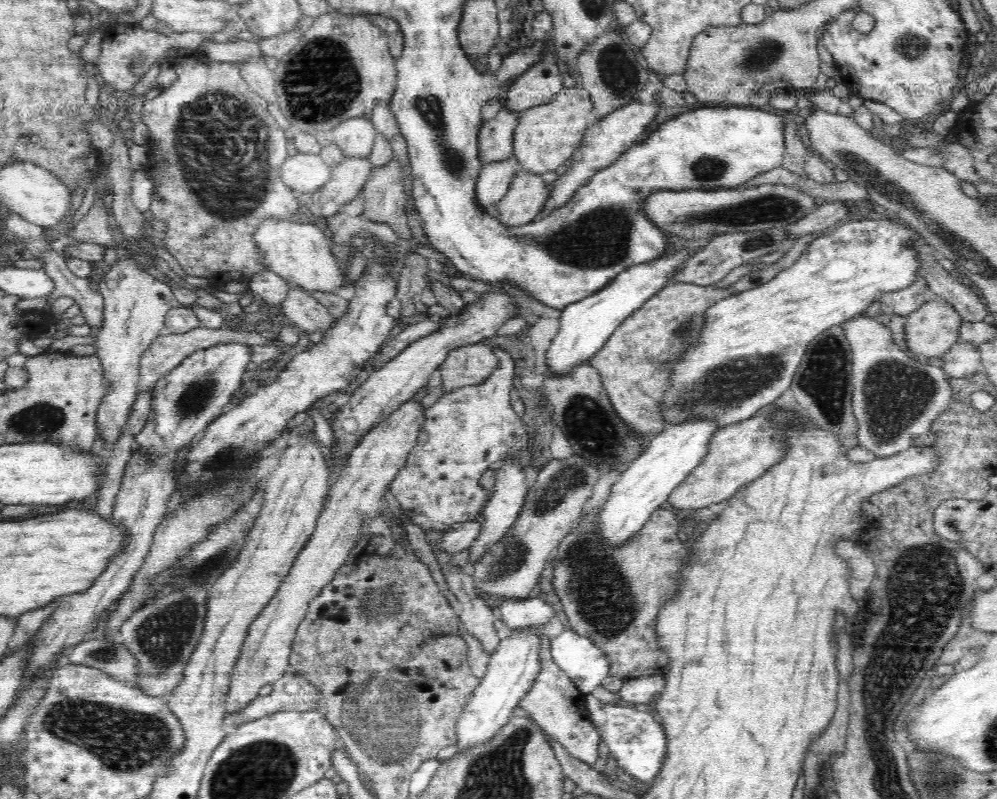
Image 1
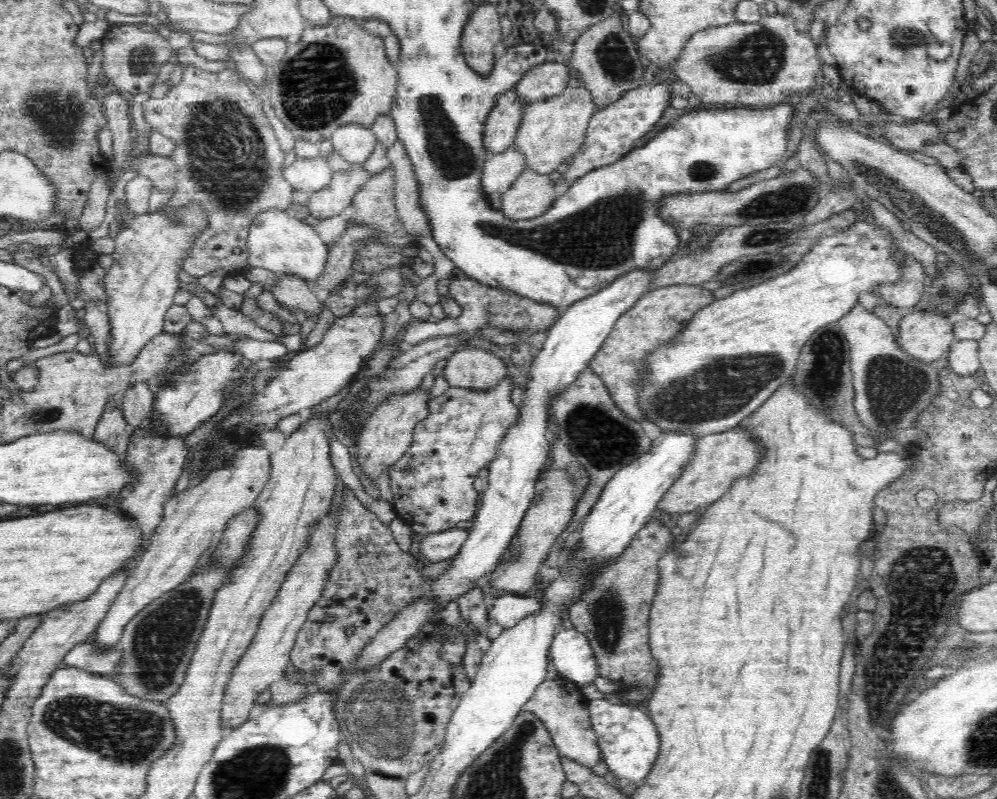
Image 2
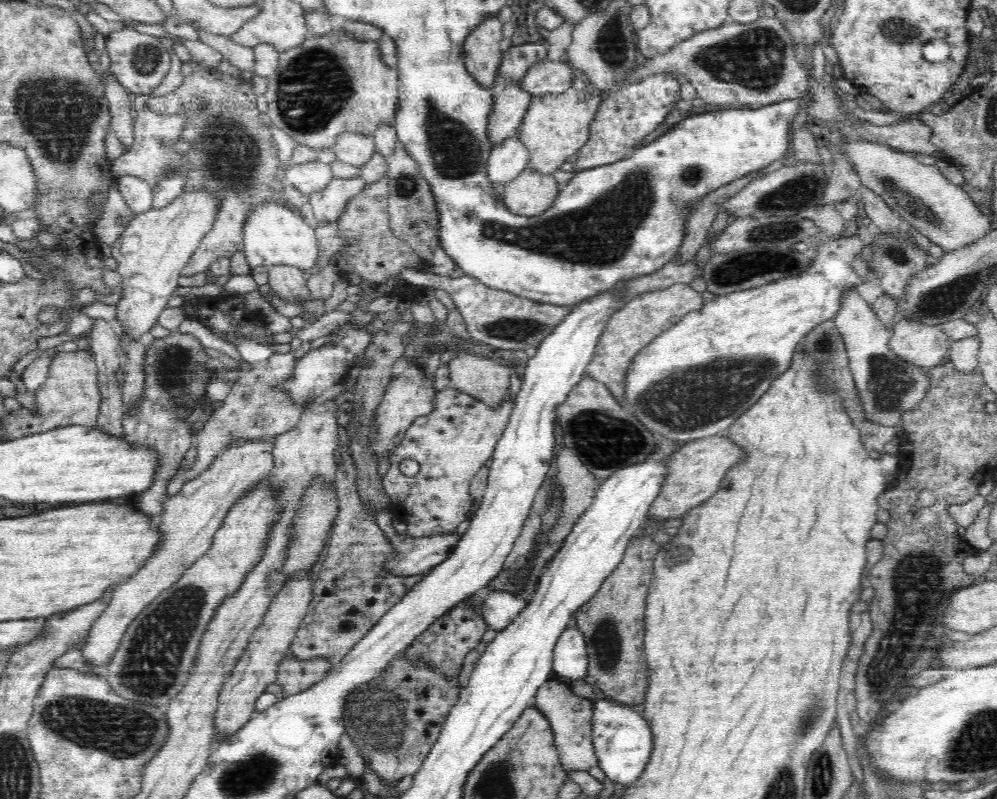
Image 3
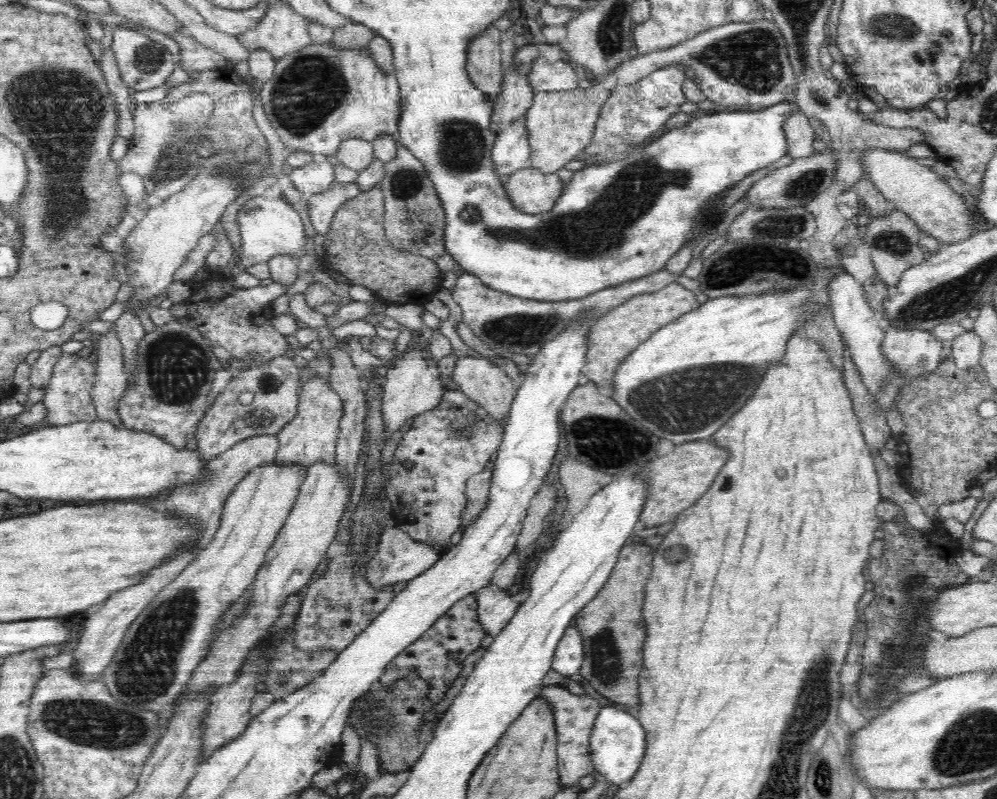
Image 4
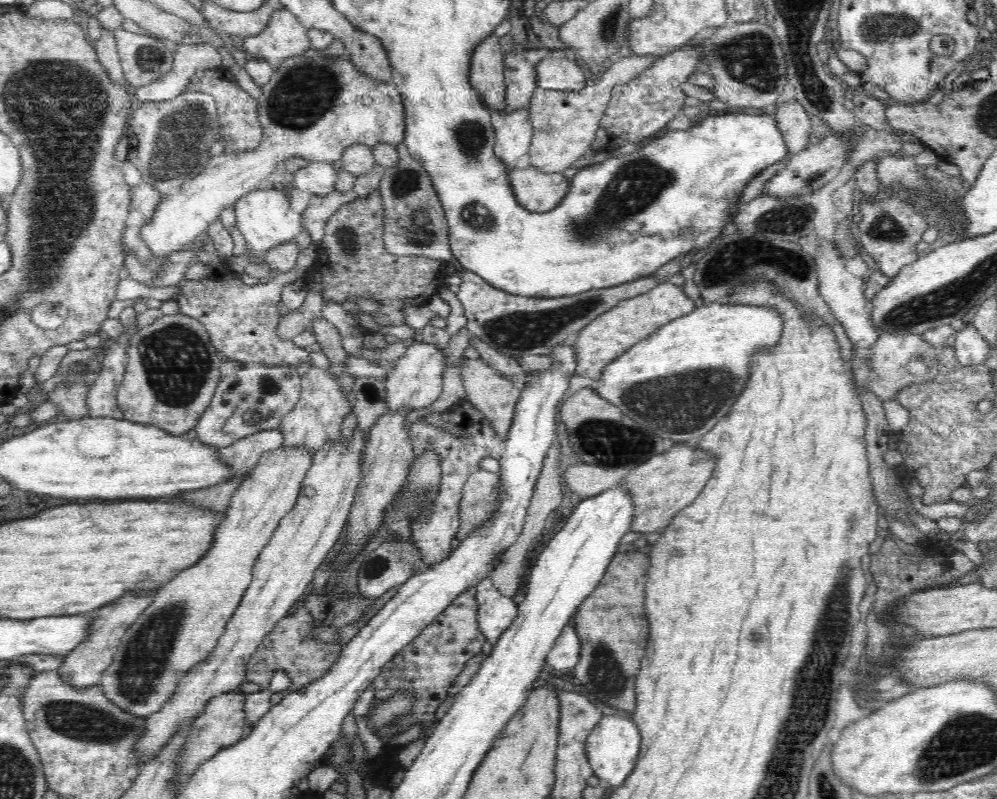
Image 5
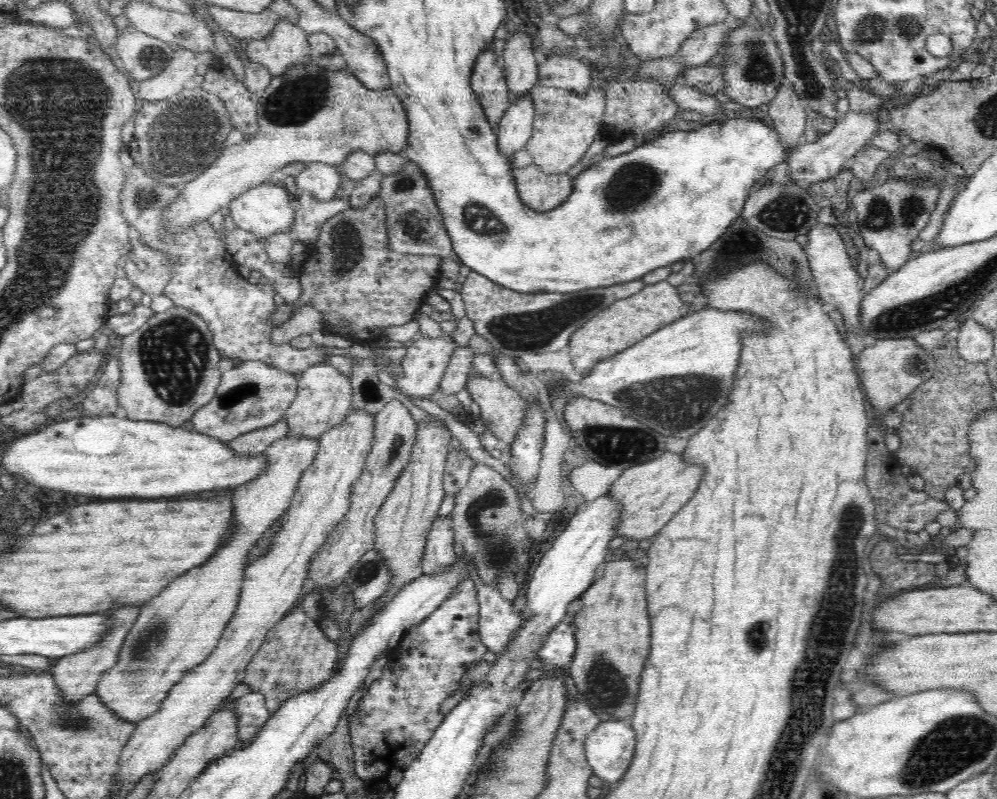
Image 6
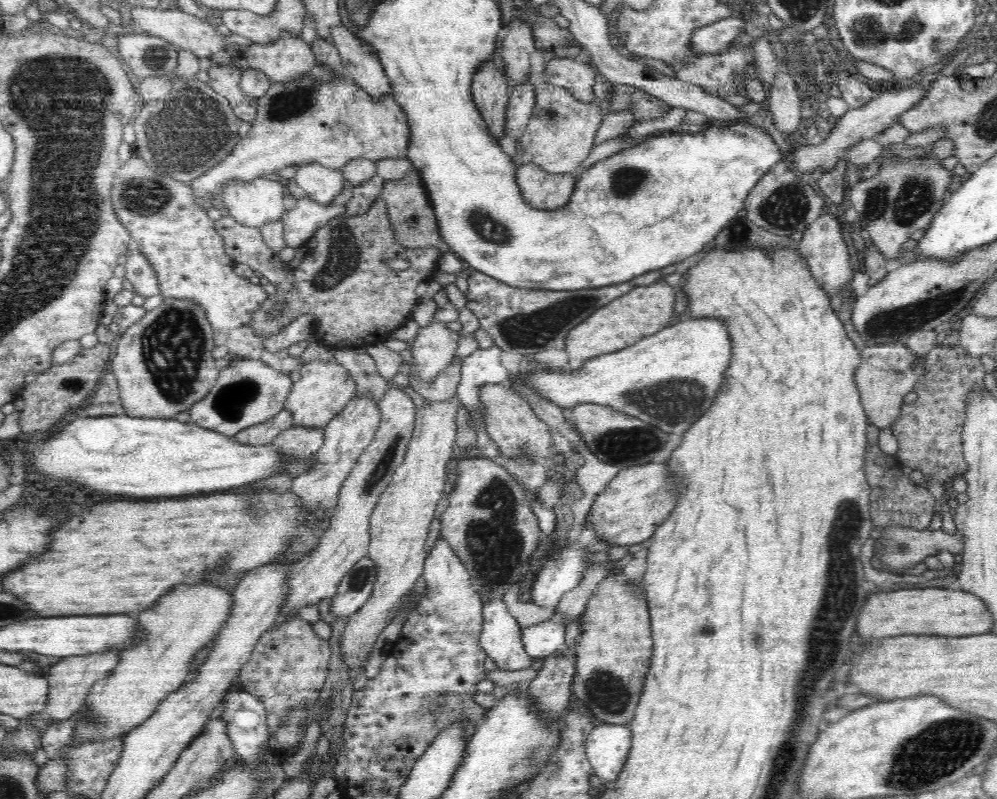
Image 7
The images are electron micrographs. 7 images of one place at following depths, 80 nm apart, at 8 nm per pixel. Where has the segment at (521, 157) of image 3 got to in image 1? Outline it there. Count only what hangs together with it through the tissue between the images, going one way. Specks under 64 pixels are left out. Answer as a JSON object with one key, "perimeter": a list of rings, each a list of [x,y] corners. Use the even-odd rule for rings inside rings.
{"perimeter":[[[515,158],[498,160],[483,166],[476,183],[477,205],[484,211],[494,212],[496,205],[508,192],[513,176],[520,170],[520,164]]]}

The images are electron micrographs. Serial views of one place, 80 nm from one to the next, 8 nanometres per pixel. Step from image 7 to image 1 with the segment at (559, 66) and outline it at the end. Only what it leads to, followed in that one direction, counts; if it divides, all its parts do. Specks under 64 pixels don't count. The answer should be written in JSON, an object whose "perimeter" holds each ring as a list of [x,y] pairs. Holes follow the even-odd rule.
{"perimeter":[[[553,57],[540,61],[512,82],[505,97],[505,106],[521,113],[533,106],[546,104],[564,88],[563,73]]]}

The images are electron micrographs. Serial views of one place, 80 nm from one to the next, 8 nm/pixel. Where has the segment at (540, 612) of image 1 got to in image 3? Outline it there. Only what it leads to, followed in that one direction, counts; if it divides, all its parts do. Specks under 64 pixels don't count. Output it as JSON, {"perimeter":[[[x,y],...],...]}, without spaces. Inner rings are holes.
{"perimeter":[[[490,590],[482,600],[481,616],[488,624],[488,628],[497,632],[504,630],[524,608],[528,601],[517,598],[507,591]]]}

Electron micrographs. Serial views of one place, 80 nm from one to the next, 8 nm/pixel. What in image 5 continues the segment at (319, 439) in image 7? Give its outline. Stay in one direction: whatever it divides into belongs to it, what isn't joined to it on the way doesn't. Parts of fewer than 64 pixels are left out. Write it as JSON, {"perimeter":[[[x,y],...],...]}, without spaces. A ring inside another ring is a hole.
{"perimeter":[[[278,446],[262,454],[256,467],[250,469],[252,473],[239,483],[229,499],[226,522],[222,522],[222,530],[218,530],[218,538],[214,538],[214,550],[210,550],[210,554],[206,554],[206,558],[202,558],[198,566],[182,570],[182,574],[174,576],[162,590],[158,590],[154,602],[143,610],[121,638],[113,663],[103,672],[99,684],[103,696],[106,696],[111,704],[136,717],[148,717],[157,713],[174,694],[175,687],[186,673],[213,652],[226,623],[234,614],[251,582],[251,567],[254,566],[255,559],[270,543],[271,535],[278,528],[280,520],[294,508],[303,478],[306,478],[312,461],[313,453],[306,450],[305,446]]]}

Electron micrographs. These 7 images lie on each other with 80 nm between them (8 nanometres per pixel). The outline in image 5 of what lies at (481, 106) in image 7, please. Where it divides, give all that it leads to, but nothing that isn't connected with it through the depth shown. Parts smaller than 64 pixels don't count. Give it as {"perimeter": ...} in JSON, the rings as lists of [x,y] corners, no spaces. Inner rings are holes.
{"perimeter":[[[494,33],[489,34],[488,38],[475,47],[472,60],[469,81],[482,104],[504,112],[506,85],[500,37]]]}

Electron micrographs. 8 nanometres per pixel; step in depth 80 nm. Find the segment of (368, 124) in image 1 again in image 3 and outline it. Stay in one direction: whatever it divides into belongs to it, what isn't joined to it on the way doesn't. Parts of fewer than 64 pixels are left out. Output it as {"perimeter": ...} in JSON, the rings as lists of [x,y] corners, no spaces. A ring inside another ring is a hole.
{"perimeter":[[[354,132],[338,134],[336,142],[330,148],[340,162],[360,168],[365,165],[376,152],[373,135]]]}

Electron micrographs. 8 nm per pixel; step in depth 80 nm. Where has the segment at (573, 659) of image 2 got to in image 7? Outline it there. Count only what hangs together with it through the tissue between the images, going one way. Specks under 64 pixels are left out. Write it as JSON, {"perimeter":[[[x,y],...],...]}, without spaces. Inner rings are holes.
{"perimeter":[[[552,619],[521,628],[522,643],[532,658],[546,658],[556,650],[562,650],[566,644],[564,623],[556,623]]]}

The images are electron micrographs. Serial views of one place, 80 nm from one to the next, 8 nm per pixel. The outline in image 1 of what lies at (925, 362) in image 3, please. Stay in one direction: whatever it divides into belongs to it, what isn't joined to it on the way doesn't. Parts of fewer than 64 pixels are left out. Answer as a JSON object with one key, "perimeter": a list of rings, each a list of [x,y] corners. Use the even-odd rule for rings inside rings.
{"perimeter":[[[930,300],[924,303],[918,310],[914,310],[907,316],[905,325],[906,345],[908,350],[914,355],[920,355],[927,359],[941,357],[958,342],[960,335],[959,328],[964,324],[963,318],[958,311],[945,301]]]}

